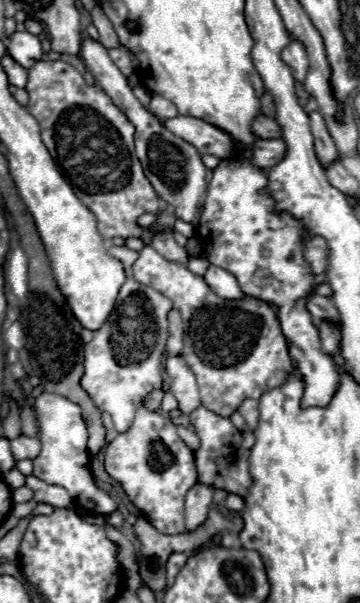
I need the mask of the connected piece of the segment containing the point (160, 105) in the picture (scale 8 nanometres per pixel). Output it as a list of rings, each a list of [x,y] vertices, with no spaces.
[[[152,95],[150,105],[148,105],[148,111],[154,113],[160,121],[166,121],[166,119],[172,119],[172,117],[178,115],[174,103],[170,103],[168,99],[164,99],[164,97],[160,97],[160,95]]]

